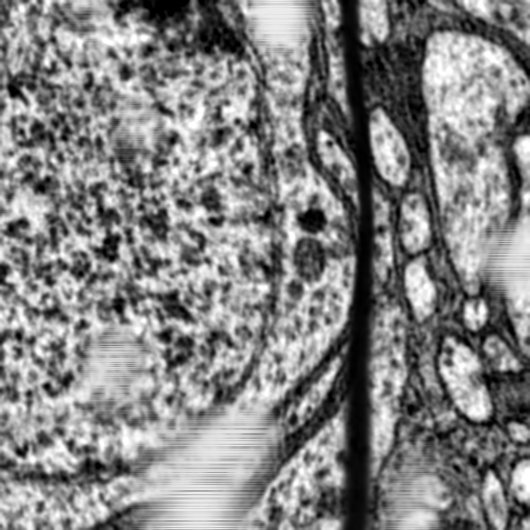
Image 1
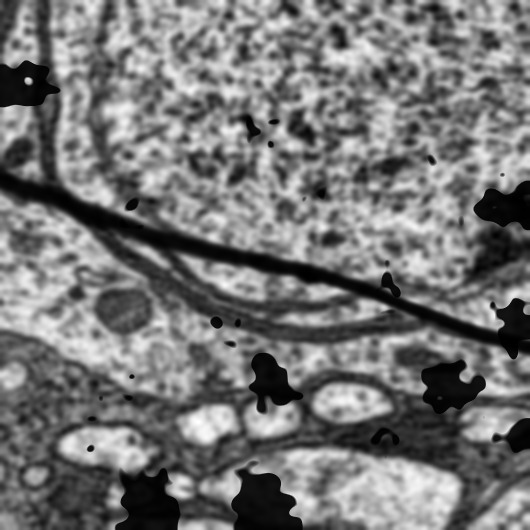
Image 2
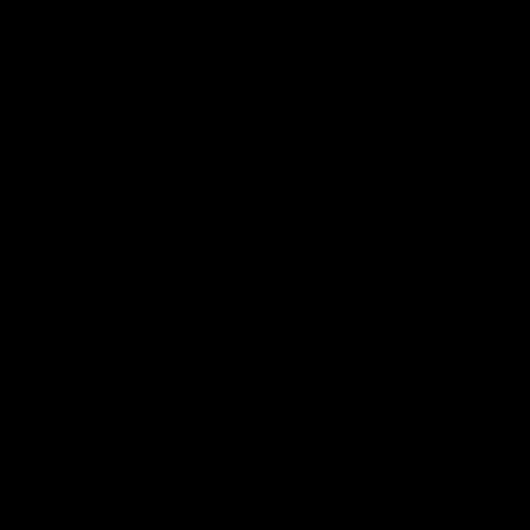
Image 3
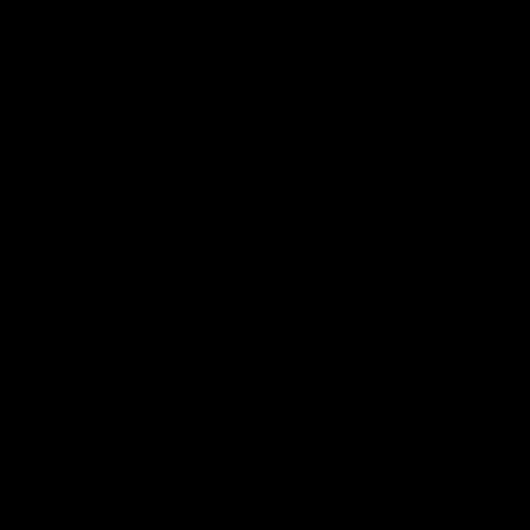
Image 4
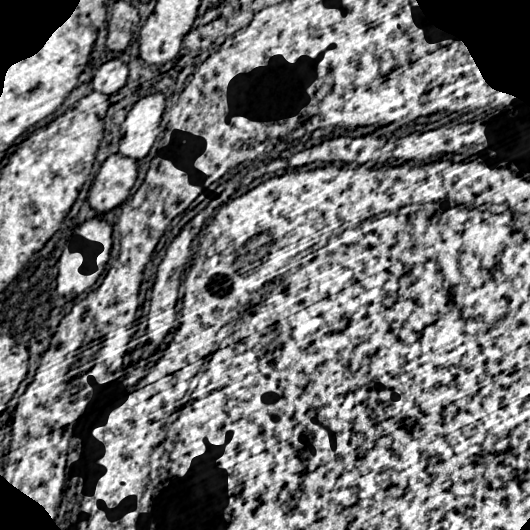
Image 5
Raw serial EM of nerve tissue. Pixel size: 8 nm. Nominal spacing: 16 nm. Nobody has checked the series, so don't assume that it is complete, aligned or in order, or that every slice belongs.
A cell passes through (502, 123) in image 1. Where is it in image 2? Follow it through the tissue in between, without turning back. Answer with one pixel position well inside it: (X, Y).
(389, 507)

